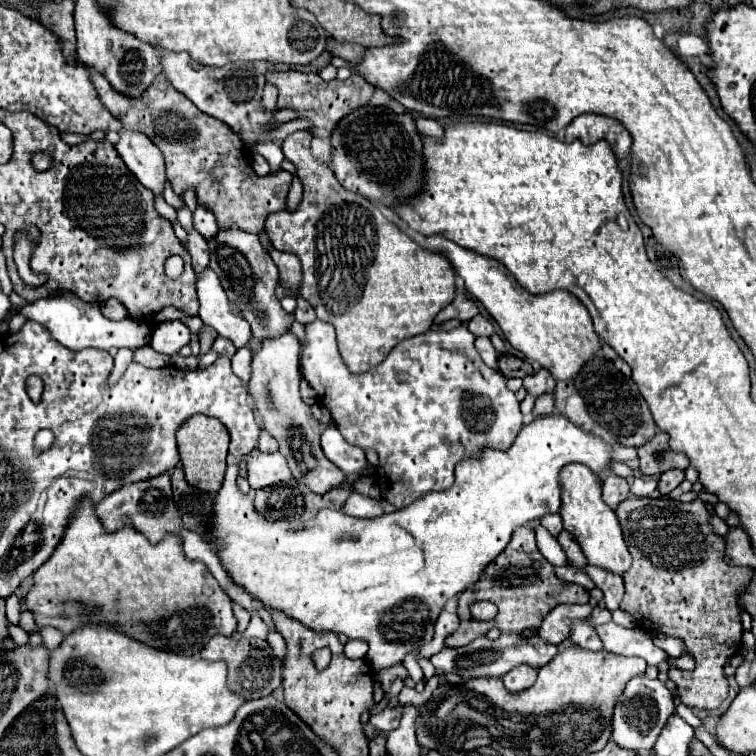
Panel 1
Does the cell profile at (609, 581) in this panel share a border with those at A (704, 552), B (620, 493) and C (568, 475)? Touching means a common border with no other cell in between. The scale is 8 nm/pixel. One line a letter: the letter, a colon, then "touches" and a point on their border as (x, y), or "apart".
A: touches (623, 590)
B: apart
C: touches (605, 569)

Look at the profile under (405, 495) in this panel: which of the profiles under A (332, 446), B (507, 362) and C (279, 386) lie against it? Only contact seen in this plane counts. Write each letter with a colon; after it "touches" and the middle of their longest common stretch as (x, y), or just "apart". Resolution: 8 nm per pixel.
A: touches (347, 438)
B: touches (502, 374)
C: touches (299, 366)

